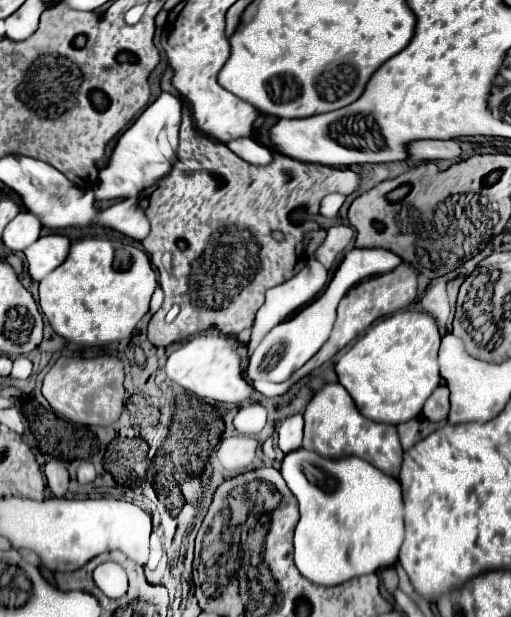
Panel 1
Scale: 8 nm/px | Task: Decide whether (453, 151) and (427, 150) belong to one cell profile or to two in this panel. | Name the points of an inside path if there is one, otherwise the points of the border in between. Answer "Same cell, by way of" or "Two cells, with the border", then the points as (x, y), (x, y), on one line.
Same cell, by way of (440, 150)

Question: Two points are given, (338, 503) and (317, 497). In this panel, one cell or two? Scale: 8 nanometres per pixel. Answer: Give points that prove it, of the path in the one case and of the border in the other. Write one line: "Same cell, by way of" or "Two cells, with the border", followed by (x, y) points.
Same cell, by way of (327, 501)

